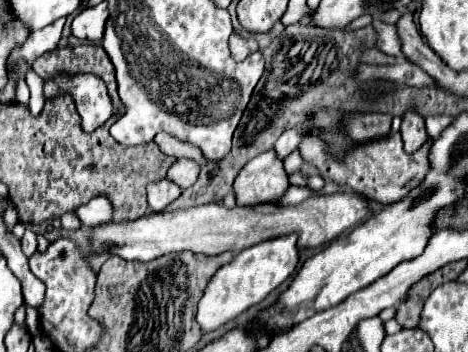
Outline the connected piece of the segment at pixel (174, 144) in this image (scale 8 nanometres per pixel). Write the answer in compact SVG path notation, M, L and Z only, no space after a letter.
M159 132L159 134L155 136L155 144L157 144L157 146L161 148L161 152L167 154L167 156L173 156L173 158L191 158L191 160L197 160L197 162L203 160L201 152L199 152L195 146L191 146L191 144L187 144L187 142L181 142L181 140L173 138L173 136L167 134L167 132Z

